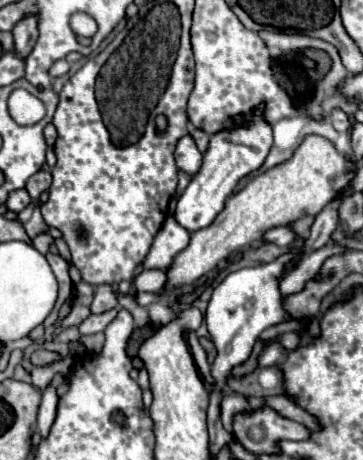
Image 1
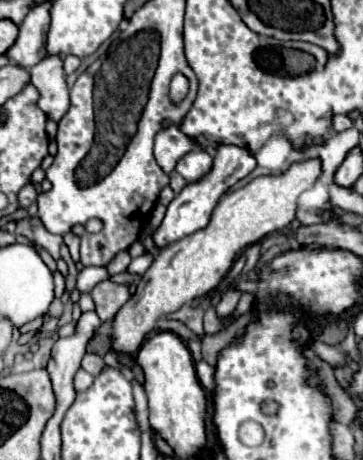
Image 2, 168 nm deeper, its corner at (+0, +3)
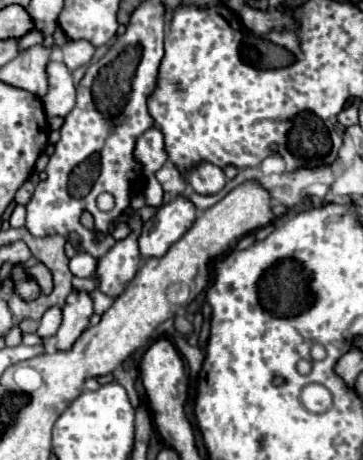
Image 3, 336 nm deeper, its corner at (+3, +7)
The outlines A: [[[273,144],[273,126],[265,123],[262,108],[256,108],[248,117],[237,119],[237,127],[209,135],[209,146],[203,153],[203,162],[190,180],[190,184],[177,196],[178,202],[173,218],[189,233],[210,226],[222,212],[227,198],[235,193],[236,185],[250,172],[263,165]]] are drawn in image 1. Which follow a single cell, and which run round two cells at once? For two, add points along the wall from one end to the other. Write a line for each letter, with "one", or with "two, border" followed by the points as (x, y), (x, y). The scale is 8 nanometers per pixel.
A: one

